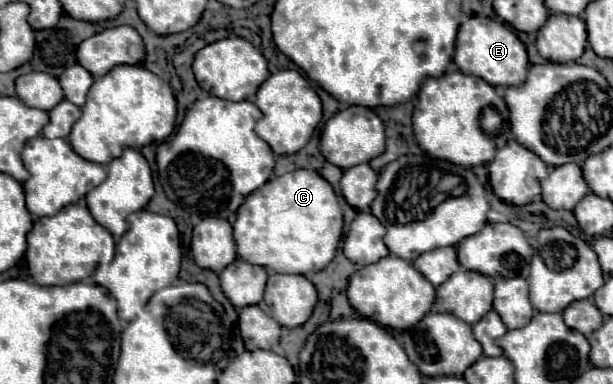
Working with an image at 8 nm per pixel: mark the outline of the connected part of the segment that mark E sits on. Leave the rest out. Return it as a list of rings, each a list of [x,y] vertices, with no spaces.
[[[471,16],[459,26],[453,62],[457,64],[461,72],[479,76],[487,80],[491,86],[523,84],[527,76],[527,68],[529,68],[527,50],[523,42],[511,30],[507,30],[501,22],[495,22],[485,16]]]

